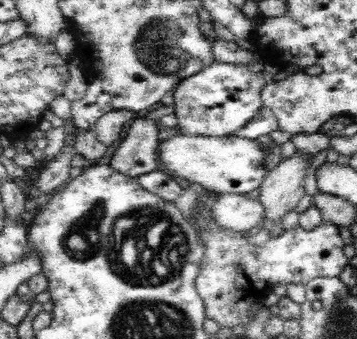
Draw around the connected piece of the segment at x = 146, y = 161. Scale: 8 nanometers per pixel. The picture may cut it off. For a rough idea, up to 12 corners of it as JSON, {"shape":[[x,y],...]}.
{"shape":[[159,119],[132,121],[109,165],[132,178],[157,170]]}

